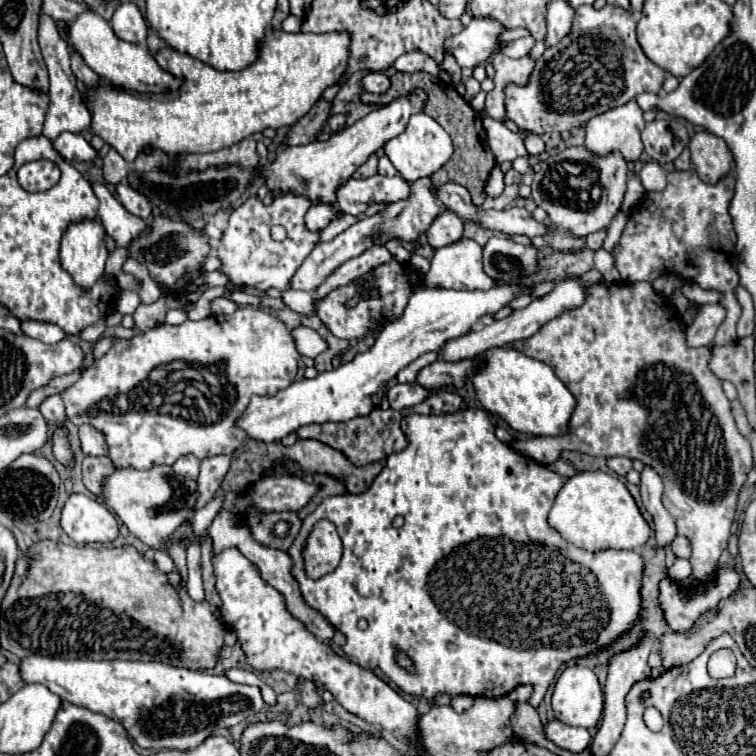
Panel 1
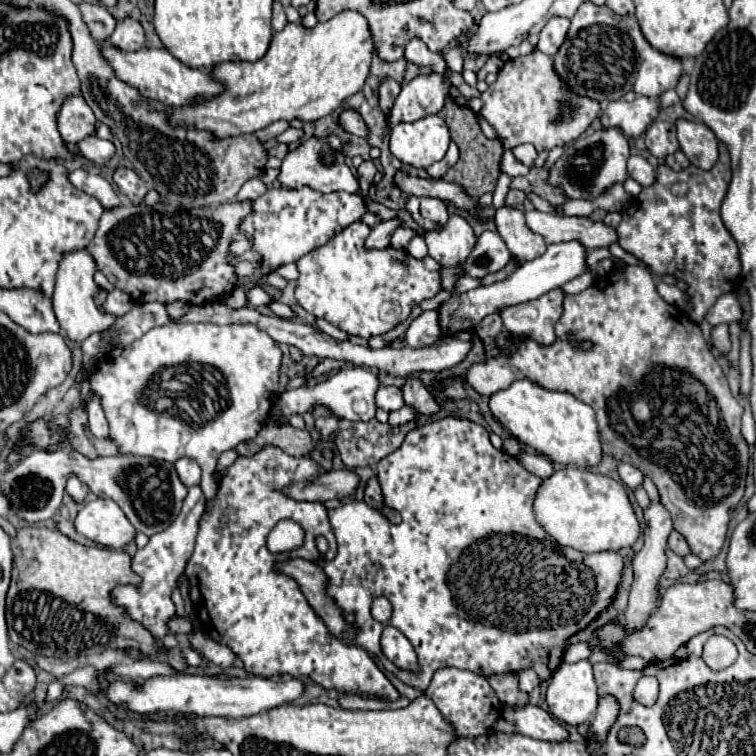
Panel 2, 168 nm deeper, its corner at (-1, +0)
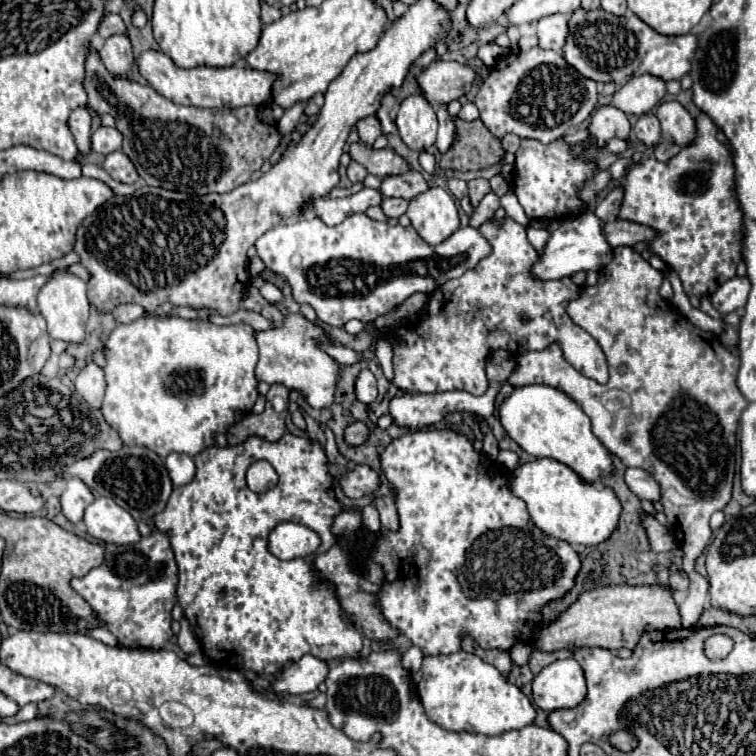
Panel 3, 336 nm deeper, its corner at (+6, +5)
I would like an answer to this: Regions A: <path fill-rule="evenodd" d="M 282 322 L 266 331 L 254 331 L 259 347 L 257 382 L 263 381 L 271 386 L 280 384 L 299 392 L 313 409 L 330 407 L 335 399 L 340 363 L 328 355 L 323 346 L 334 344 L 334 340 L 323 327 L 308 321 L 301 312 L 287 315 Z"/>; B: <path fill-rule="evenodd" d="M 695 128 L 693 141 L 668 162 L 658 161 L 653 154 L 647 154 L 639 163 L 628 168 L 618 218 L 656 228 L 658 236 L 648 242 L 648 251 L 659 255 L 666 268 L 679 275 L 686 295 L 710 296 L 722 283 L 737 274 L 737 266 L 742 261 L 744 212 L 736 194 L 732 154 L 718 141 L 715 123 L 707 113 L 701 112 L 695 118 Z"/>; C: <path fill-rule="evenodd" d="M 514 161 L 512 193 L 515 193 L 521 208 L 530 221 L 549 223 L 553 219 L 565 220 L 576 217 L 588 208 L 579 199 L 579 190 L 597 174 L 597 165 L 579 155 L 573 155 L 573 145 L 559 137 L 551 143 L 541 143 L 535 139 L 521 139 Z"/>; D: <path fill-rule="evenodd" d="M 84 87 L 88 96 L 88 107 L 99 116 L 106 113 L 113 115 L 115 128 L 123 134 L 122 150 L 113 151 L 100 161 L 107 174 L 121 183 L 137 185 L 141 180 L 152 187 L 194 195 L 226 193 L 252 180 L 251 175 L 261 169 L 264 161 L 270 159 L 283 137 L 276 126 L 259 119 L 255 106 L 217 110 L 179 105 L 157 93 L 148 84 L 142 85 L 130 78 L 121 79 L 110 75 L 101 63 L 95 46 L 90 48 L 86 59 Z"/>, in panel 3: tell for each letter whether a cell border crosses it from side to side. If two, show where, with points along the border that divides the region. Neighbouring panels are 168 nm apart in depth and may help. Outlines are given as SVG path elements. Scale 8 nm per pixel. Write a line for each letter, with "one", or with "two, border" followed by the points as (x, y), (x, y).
A: one
B: one
C: one
D: two, border (122, 149), (131, 161), (140, 179)

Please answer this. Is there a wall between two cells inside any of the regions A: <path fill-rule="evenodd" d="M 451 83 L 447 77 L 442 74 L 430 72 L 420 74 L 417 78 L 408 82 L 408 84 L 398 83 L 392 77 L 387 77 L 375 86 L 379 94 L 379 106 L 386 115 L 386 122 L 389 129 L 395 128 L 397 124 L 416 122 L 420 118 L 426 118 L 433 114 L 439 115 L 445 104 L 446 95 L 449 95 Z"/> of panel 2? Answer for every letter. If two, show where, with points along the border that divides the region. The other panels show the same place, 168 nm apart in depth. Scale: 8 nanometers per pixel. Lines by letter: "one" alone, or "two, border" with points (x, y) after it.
A: two, border (401, 83), (400, 91), (387, 111), (387, 115)

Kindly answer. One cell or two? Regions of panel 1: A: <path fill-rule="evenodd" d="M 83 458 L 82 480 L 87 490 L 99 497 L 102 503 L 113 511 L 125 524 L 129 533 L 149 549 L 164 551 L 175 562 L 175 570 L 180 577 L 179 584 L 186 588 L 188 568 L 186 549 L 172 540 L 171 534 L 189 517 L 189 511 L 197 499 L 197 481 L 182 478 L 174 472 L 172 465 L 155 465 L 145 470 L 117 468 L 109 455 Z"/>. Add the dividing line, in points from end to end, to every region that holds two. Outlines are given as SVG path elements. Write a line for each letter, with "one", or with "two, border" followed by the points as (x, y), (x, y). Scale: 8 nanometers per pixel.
A: two, border (116, 467), (102, 480), (100, 497)

